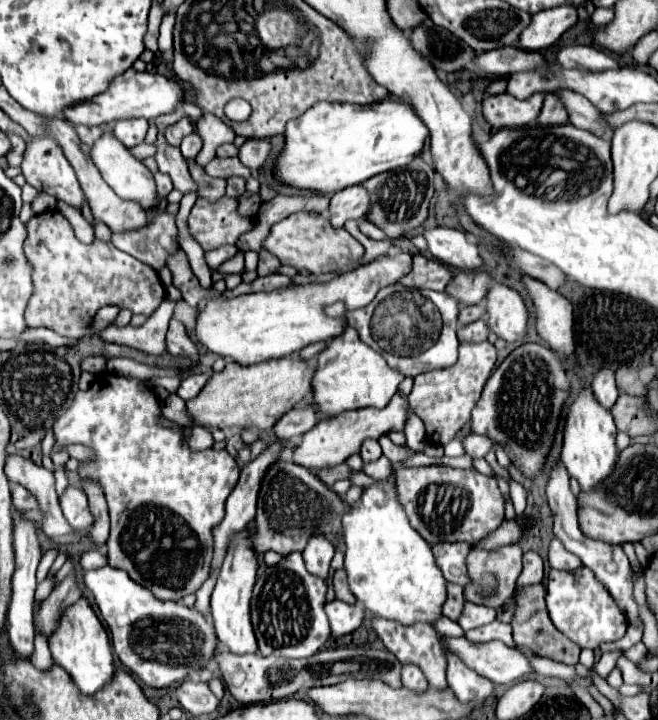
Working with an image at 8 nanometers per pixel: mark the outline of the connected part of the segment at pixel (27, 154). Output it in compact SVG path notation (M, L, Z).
M34 137L24 151L24 161L22 161L22 175L26 177L26 181L30 185L34 185L38 191L44 191L52 197L56 197L58 201L64 201L70 207L80 209L86 203L86 195L76 179L74 169L70 167L68 159L64 157L62 149L58 145L54 145L52 137Z

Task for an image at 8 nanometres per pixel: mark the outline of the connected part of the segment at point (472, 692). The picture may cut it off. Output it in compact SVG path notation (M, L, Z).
M446 653L448 657L448 687L454 691L460 703L486 701L494 693L494 683L490 679L480 677L476 671L470 671L460 659Z

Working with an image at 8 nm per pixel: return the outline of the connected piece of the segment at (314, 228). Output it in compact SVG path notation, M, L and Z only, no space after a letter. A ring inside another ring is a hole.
M294 213L272 225L264 249L274 253L282 265L306 269L308 273L330 273L336 269L350 269L364 255L364 247L346 231L334 229L328 219L314 213Z

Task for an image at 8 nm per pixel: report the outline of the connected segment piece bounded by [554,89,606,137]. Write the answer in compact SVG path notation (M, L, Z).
M556 89L554 95L562 101L564 109L568 111L568 121L574 127L598 133L600 137L604 135L606 125L600 117L600 111L584 95L580 95L576 91L568 91L568 89Z

